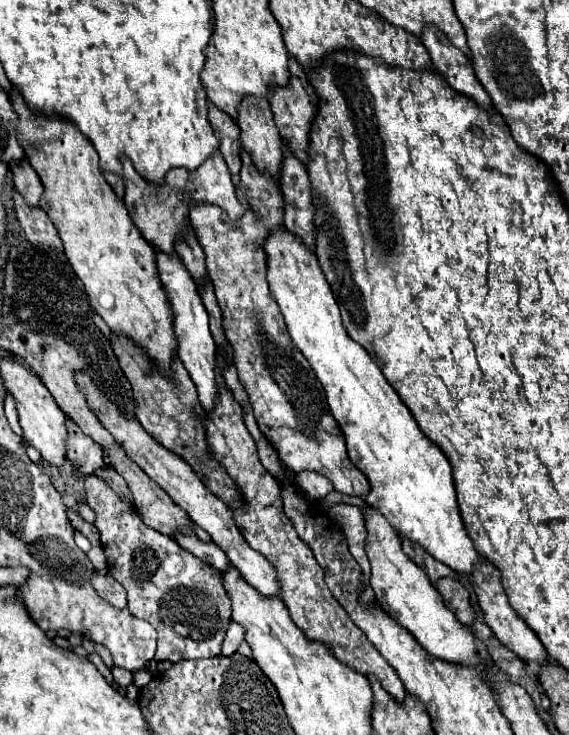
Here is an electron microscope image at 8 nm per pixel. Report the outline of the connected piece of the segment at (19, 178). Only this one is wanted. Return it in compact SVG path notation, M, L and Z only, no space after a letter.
M19 159L19 163L9 163L9 169L13 173L15 189L25 197L29 205L39 205L39 199L43 195L43 183L35 169L29 165L27 159Z

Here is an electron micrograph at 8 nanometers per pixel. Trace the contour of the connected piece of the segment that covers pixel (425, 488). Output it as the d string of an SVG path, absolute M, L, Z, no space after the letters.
M285 227L273 231L265 239L263 247L267 255L267 283L275 301L281 307L287 331L293 343L311 363L319 383L325 389L327 405L345 437L347 455L351 457L351 463L355 463L355 467L359 467L359 471L363 471L363 475L367 475L371 483L371 491L365 497L367 503L371 503L391 523L395 531L403 533L407 539L425 547L435 559L449 565L457 573L471 573L475 563L481 561L481 555L475 551L475 545L463 527L455 499L451 465L447 457L435 443L431 443L421 433L411 411L393 391L393 387L389 385L377 363L371 359L371 355L347 335L341 323L337 301L317 263L315 253L297 235L291 235Z

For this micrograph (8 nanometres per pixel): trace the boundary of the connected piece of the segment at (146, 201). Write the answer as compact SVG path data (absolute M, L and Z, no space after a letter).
M219 151L211 155L201 167L187 171L187 169L171 169L161 185L153 185L151 181L143 179L131 165L129 159L121 157L123 165L123 179L125 179L125 207L133 219L133 223L139 227L141 235L157 249L171 253L173 251L173 241L185 233L185 223L189 215L189 205L203 201L203 203L213 203L219 205L227 211L227 215L233 221L239 221L241 215L245 213L245 207L237 201L235 197L235 187L231 183L229 169L221 157Z

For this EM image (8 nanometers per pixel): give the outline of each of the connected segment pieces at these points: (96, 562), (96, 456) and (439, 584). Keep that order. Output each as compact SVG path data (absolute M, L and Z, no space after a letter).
M101 546L92 547L87 553L87 557L95 570L103 570L107 567L107 563L105 563L105 554Z
M65 419L65 427L67 427L67 453L69 459L75 463L77 475L89 475L95 469L103 467L103 451L101 447L93 441L87 439L87 435L83 435L79 431L79 427L75 427L75 423L71 423L71 419Z
M437 579L435 589L441 591L441 597L445 601L445 605L455 613L455 617L463 623L463 625L473 625L475 621L475 611L469 603L469 593L467 589L457 581L457 579Z

